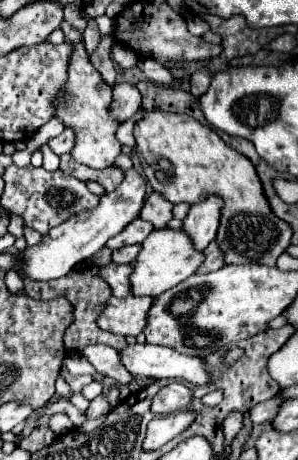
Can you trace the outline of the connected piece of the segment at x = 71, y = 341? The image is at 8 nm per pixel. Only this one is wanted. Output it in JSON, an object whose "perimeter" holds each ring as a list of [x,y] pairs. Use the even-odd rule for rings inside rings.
{"perimeter":[[[87,267],[83,271],[71,271],[65,277],[53,279],[53,281],[29,281],[29,279],[23,279],[23,281],[25,281],[27,295],[31,299],[47,301],[51,297],[63,297],[65,295],[67,301],[71,301],[71,305],[75,309],[75,321],[67,327],[67,333],[65,333],[65,349],[67,351],[81,351],[85,345],[93,345],[93,343],[103,343],[103,345],[109,345],[109,347],[113,347],[117,351],[121,351],[127,345],[125,337],[101,331],[97,327],[97,323],[95,323],[99,313],[101,313],[101,309],[103,309],[103,305],[105,305],[105,301],[111,297],[111,289],[101,279],[97,267]]]}

